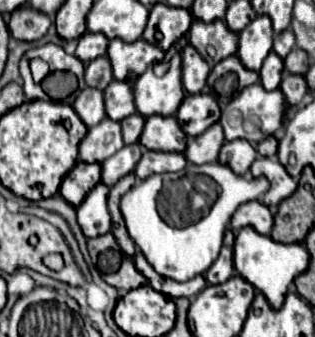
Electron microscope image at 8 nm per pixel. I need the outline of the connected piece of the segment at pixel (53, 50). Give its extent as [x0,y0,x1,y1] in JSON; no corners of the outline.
[21,44,83,88]

